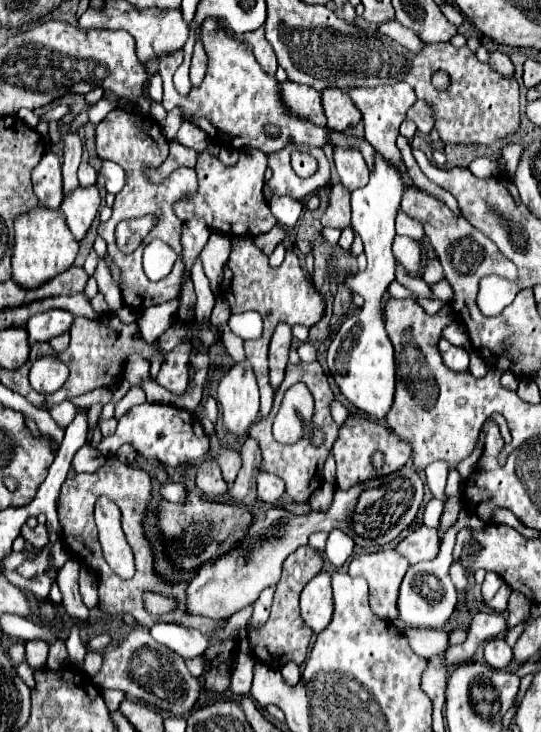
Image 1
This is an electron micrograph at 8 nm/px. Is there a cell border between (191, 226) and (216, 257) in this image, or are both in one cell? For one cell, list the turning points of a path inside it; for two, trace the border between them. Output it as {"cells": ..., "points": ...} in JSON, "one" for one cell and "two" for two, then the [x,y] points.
{"cells":"two","points":[[199,257],[200,252],[204,249],[206,242],[208,242],[209,240],[210,234],[212,234],[212,230]]}

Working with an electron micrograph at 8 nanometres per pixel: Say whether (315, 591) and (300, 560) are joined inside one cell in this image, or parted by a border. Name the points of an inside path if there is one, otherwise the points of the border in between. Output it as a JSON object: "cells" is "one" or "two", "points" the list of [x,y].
{"cells":"two","points":[[314,636],[313,630],[302,618],[299,601],[301,593],[308,585],[308,582],[325,569]]}

